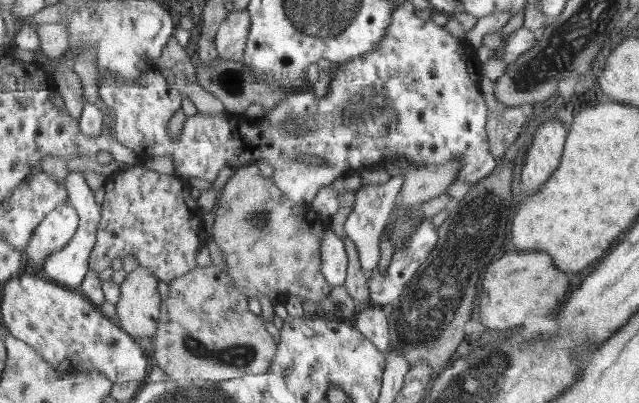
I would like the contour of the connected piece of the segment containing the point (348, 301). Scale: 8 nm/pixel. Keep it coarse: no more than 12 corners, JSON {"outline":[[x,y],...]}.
{"outline":[[345,285],[316,303],[323,320],[355,323],[360,304]]}

